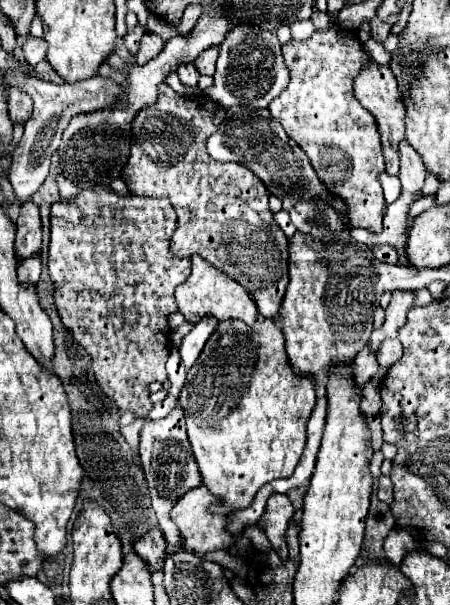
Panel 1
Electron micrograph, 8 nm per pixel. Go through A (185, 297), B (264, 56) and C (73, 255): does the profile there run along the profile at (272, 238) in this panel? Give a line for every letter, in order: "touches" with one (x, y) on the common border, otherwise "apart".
A: touches (231, 278)
B: touches (213, 100)
C: touches (176, 220)

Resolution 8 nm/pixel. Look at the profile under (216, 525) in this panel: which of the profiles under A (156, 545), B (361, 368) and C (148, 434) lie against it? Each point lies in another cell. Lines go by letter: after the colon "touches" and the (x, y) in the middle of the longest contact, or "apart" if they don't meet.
A: apart
B: apart
C: touches (173, 519)

